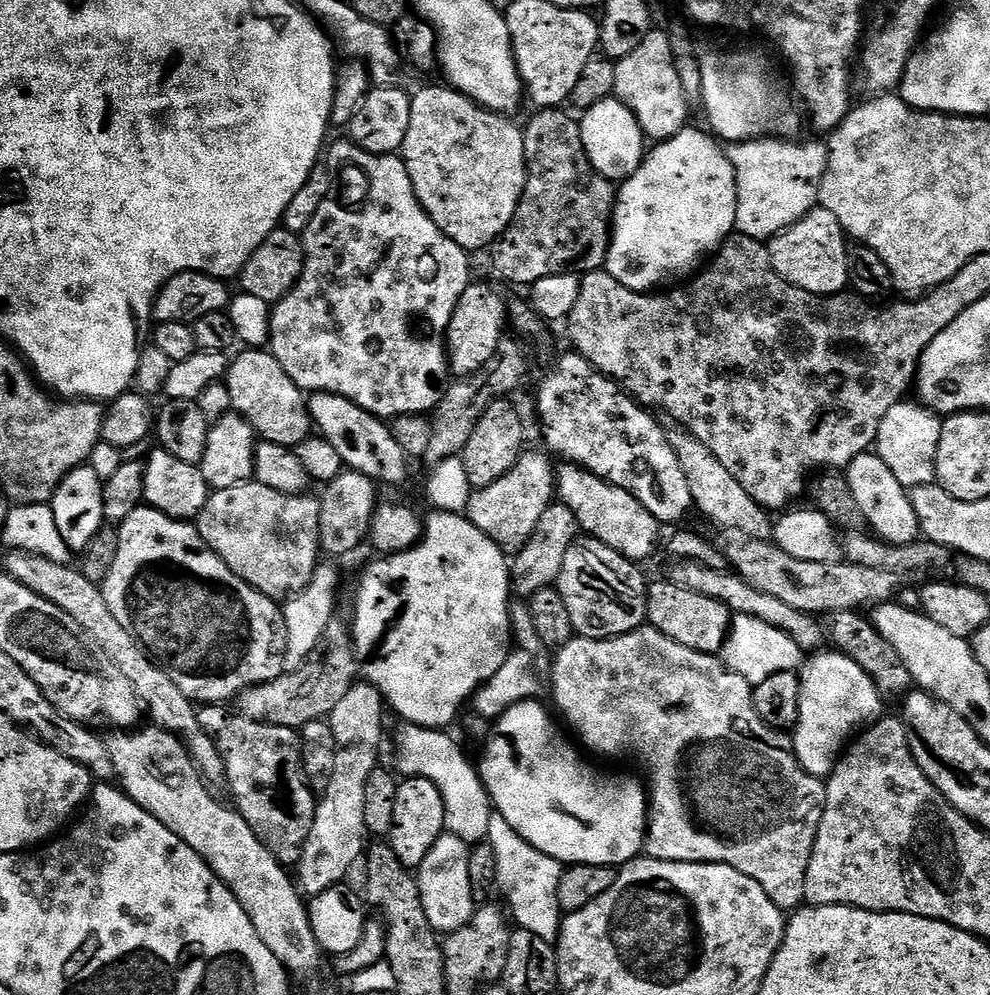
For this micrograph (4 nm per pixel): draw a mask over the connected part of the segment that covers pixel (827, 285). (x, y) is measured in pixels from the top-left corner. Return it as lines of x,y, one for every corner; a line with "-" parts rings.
815,207
800,221
767,241
770,262
786,282
815,296
839,296
849,287
848,250
844,228
830,210

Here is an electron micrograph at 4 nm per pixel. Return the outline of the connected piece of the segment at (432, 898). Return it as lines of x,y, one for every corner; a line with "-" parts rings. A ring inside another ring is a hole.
445,834
437,840
430,854
420,863
416,881
420,887
422,910
426,910
426,918
430,918
430,926
437,934
462,930
476,913
478,900
475,900
477,897
470,882
470,846
457,836

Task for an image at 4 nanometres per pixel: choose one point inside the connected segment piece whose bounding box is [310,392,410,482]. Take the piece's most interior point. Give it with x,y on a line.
365,442

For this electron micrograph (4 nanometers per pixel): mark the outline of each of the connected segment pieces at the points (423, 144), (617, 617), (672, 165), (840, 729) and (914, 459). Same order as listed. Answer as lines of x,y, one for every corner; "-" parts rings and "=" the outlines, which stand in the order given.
451,86
444,88
424,88
420,93
412,96
410,106
410,130
406,130
406,142
402,149
402,159
406,170
410,174
410,182
414,186
414,194
418,202
426,210
426,214
458,246
465,250
472,248
487,249
493,242
512,224
514,214
518,210
521,200
524,198
524,187
528,181
528,163
526,162
526,150
524,149
524,129
518,123
515,124
512,118
499,112
490,112
487,108
476,103
469,96
464,96
=
574,546
566,550
566,559
562,562
562,574
558,574
555,589
560,593
562,602
566,602
566,610
570,613
572,630
576,636
584,636
587,640
611,640
614,636
621,636
633,632
636,628
645,627
648,618
648,598
643,587
639,588
632,580
623,580
616,573
612,564
607,564
598,553
597,549
580,548
=
686,126
676,136
671,136
668,140
659,141
659,143
653,147
656,149
654,149
653,152
651,149
651,151
647,153
646,158
640,164
639,170
619,185
616,194
616,210
612,213
612,223
610,225
608,263
606,265
606,271
608,271
608,273
611,274
619,284
626,286
635,292
651,293
653,290
664,286
659,286
659,284
664,284
667,280
674,279
675,276
685,275
684,277
687,277
689,275
687,272
690,271
691,268
697,267
696,269
699,269
705,257
707,257
713,250
719,249
720,245
723,244
729,236
733,235
736,226
736,171
734,170
734,166
731,165
729,158
727,158
725,149
721,147
717,141
713,139
707,131
704,131
705,133
699,132
698,129
692,127
693,126
=
817,651
813,655
817,656
805,666
800,676
800,717
794,729
794,735
796,735
794,751
797,760
811,776
821,778
831,776
836,761
840,759
846,745
853,739
852,732
859,733
861,729
871,725
879,717
876,715
879,714
880,703
882,703
880,689
866,674
866,670
862,670
862,666
858,666
850,657
842,655
841,652
824,651
=
901,402
895,404
882,418
882,426
876,435
875,451
890,466
890,474
898,478
903,488
913,489
918,486
937,483
936,455
940,441
942,420
932,409
921,406
919,403

